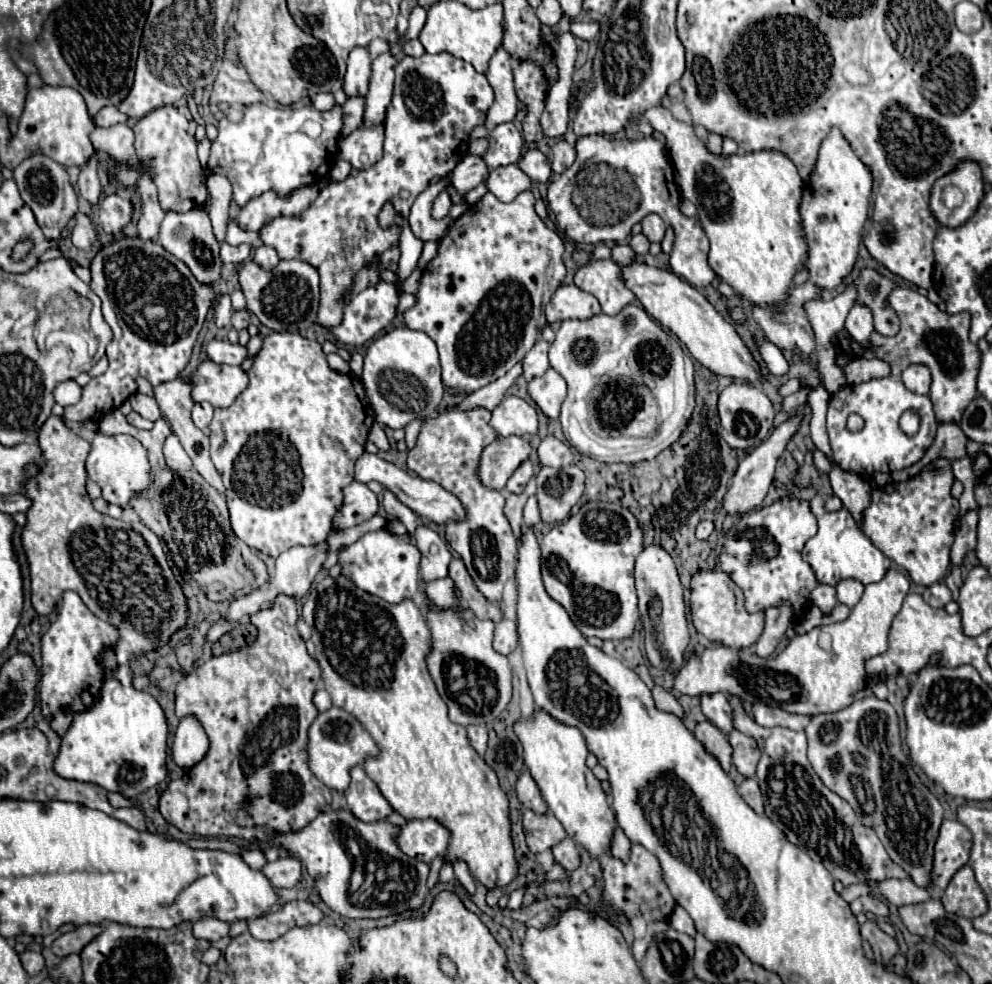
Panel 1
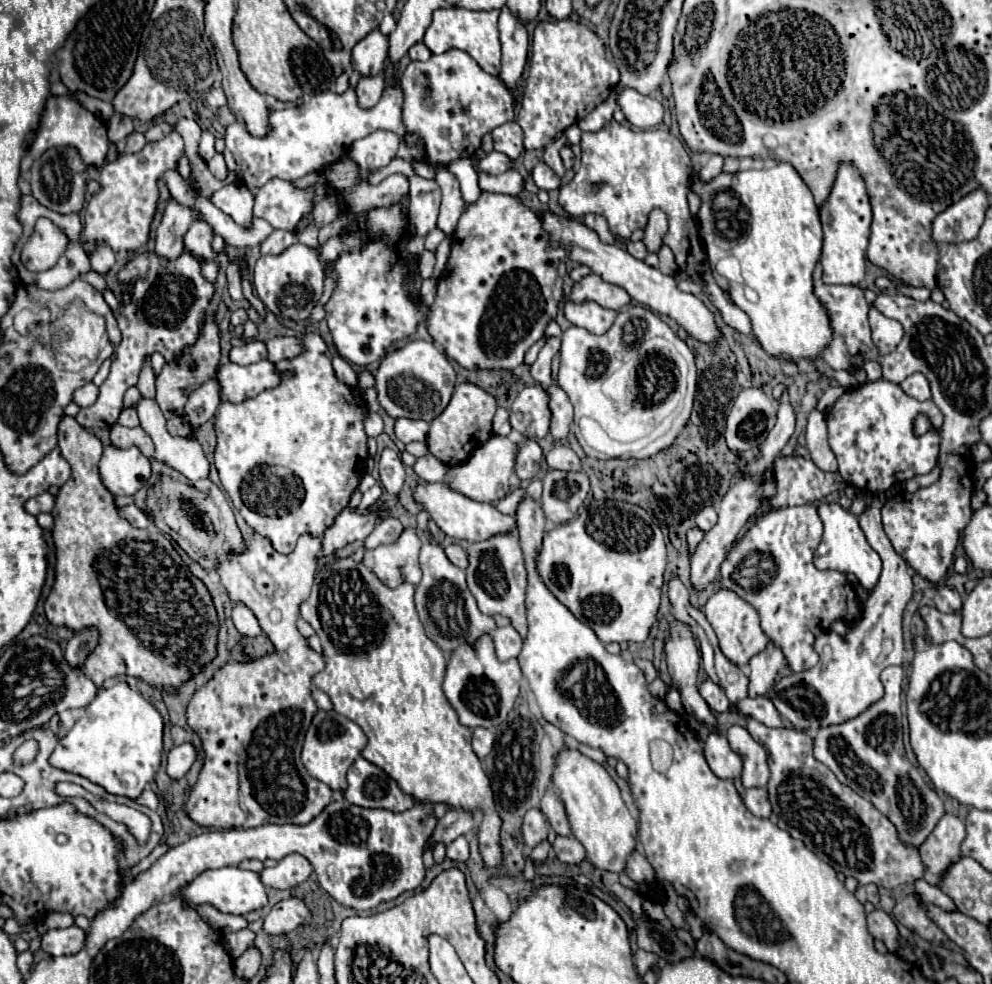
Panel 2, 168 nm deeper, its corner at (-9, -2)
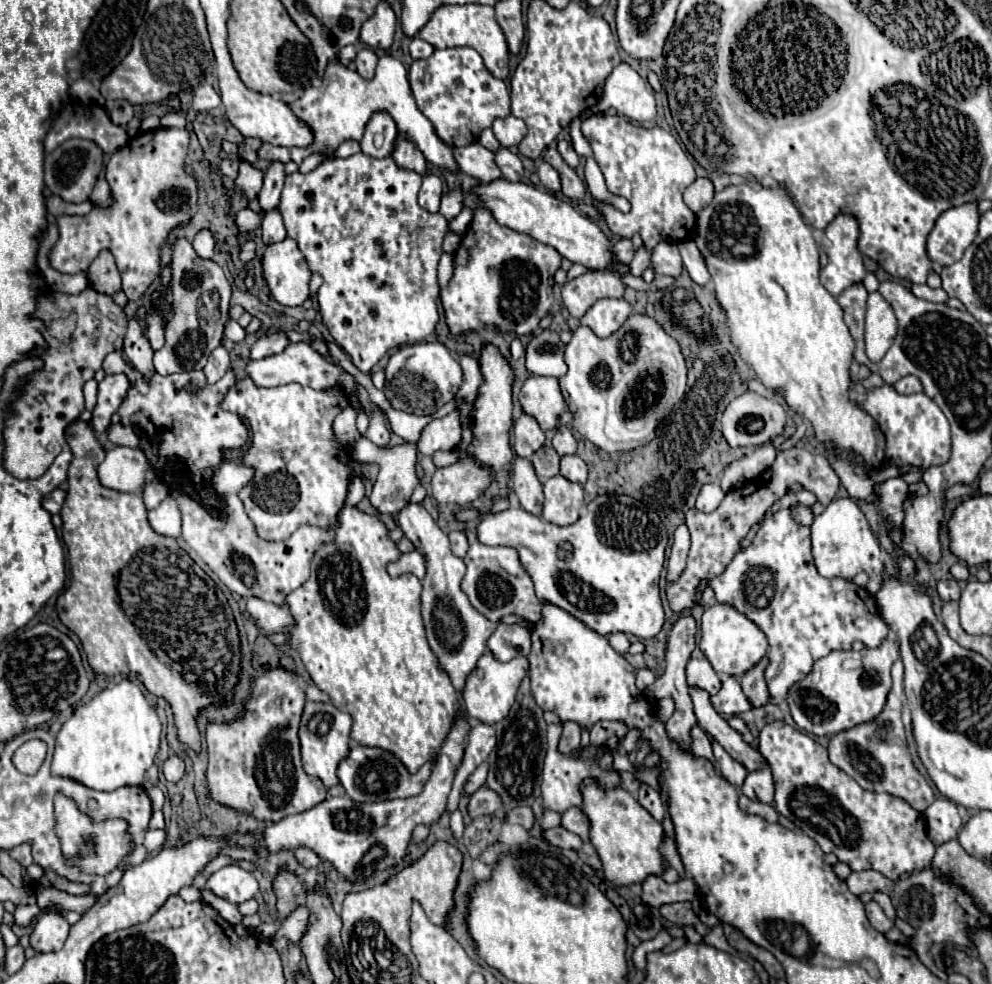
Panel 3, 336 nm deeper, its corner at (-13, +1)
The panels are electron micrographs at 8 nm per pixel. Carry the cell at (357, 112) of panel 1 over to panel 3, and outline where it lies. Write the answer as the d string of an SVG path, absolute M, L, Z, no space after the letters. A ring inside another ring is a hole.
M361 48L361 50L357 52L357 58L355 58L357 72L359 72L363 78L373 78L377 60L379 60L379 58L377 58L375 50L371 50L371 48Z

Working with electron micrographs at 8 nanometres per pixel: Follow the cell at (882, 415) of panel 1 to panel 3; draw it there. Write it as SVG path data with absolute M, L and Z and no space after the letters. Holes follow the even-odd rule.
M893 386L873 388L867 394L865 402L859 402L863 410L867 410L873 420L881 426L887 444L885 444L885 468L887 466L917 466L921 470L937 464L945 464L951 456L951 436L949 422L939 410L939 406L923 392L901 396L893 390Z

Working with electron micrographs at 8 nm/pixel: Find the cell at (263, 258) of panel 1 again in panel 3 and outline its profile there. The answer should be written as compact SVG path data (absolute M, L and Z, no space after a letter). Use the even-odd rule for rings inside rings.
M275 210L275 212L265 212L263 214L263 242L265 244L273 244L273 242L281 242L287 232L285 232L285 226L283 226L283 218L281 214Z

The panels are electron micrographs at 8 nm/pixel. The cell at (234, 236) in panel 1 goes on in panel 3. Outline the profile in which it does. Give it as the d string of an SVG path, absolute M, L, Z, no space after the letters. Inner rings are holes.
M239 160L239 178L235 184L241 188L241 192L247 196L247 200L257 198L261 186L263 186L263 170L251 166L245 160Z

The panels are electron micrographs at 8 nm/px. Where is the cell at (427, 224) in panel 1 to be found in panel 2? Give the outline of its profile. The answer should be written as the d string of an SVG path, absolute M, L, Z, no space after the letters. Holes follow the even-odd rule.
M395 158L389 165L379 169L383 180L393 173L402 173L409 179L409 231L417 235L427 235L437 225L441 191L435 181L421 179L409 162Z

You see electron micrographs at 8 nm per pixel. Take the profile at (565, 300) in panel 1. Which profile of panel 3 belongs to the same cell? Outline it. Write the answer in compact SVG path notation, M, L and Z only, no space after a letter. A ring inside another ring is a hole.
M603 298L595 302L581 318L583 326L589 326L599 338L607 338L617 332L623 322L631 316L631 304L623 298Z

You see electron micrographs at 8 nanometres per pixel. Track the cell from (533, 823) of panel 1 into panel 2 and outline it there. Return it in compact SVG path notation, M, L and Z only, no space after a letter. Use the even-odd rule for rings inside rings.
M533 807L527 811L525 815L525 821L523 821L523 839L525 839L525 845L527 847L537 847L541 841L547 839L549 835L549 823L547 819L543 817L543 813L539 811L539 807Z

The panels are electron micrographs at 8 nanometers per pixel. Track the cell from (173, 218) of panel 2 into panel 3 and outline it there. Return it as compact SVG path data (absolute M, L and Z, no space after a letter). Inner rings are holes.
M177 240L173 248L173 282L171 282L171 310L173 318L165 326L165 346L155 352L153 366L159 374L175 374L187 370L201 370L209 354L221 344L223 326L227 322L231 284L221 266L213 260L203 260L195 254L191 242Z

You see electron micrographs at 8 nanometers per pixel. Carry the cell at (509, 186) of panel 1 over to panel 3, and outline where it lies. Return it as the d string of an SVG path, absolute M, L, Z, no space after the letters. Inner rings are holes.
M479 142L463 146L463 148L453 148L453 156L455 156L457 166L465 174L481 182L491 182L495 178L501 178L501 172L493 162L491 152L485 146L481 146Z

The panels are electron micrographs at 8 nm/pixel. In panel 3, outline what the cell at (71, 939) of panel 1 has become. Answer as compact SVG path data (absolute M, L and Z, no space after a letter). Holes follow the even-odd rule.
M45 914L37 918L29 942L35 952L55 952L63 946L67 934L69 924L61 914Z

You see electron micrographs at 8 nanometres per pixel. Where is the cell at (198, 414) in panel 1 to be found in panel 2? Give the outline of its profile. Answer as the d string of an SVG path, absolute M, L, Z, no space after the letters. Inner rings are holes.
M215 379L203 383L197 391L193 391L193 395L189 397L187 405L185 405L185 421L191 427L199 427L203 423L207 423L211 417L215 417L217 409L221 405L221 397L219 397L219 385Z

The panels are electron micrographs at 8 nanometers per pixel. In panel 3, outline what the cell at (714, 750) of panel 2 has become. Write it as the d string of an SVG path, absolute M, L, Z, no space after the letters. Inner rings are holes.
M713 740L713 752L715 752L715 760L717 760L717 770L719 774L729 782L733 784L735 788L741 788L745 776L747 776L747 770L737 762L733 760L715 740Z

